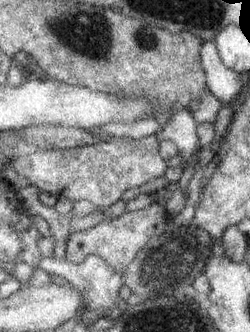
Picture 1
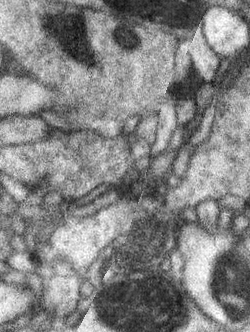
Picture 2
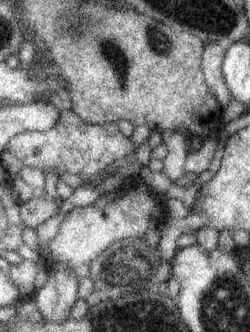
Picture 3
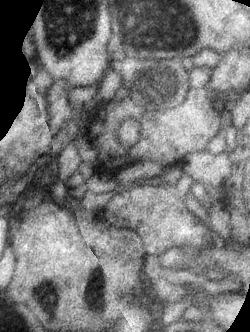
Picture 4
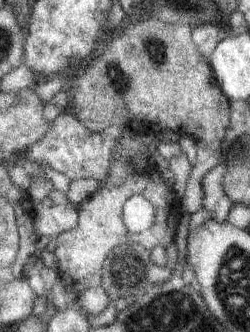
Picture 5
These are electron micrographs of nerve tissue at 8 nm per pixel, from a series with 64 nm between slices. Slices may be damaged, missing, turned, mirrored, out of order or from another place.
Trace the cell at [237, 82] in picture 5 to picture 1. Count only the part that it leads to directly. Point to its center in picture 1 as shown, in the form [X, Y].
[240, 51]

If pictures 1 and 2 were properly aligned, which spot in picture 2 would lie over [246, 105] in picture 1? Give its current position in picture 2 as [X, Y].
[225, 84]

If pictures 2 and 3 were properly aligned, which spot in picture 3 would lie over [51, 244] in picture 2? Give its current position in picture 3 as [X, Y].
[57, 236]

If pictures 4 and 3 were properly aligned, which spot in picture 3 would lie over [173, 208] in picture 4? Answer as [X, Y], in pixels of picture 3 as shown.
[62, 159]

